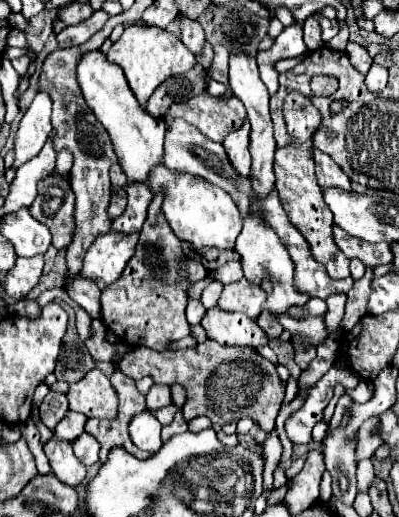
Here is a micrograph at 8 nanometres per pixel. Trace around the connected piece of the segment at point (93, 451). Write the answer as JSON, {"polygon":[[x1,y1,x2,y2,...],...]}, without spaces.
{"polygon":[[83,433,81,437,77,437,73,441,73,451,75,451,75,457,85,463,85,465,93,465,97,463,97,453,99,453,99,443,95,441,95,437,91,437,89,433]]}

